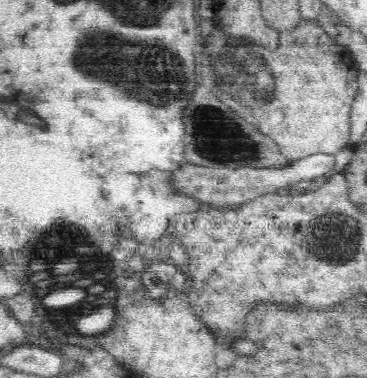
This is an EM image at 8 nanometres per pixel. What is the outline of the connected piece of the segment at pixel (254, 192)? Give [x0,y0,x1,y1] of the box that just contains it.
[174,153,334,209]

